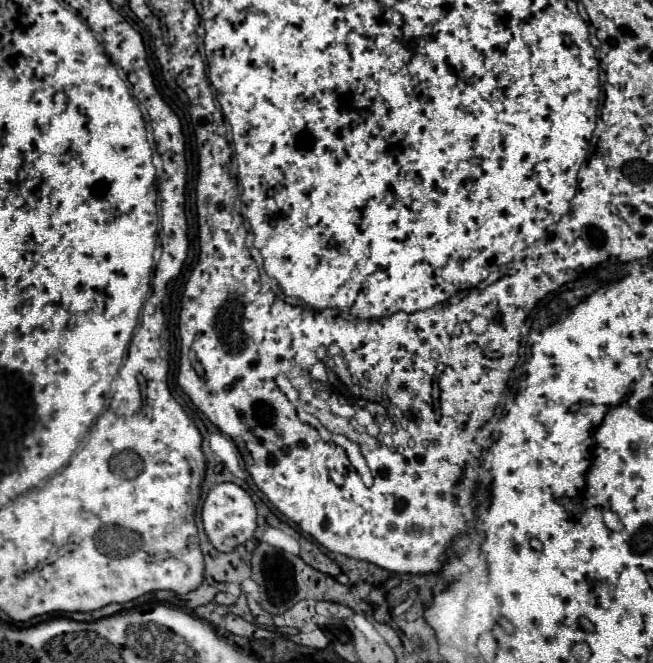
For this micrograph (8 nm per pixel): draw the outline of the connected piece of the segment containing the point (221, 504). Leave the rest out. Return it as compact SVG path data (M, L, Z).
M218 484L214 486L202 506L202 524L208 540L220 552L232 552L236 546L252 538L256 530L256 506L246 490L238 484Z

